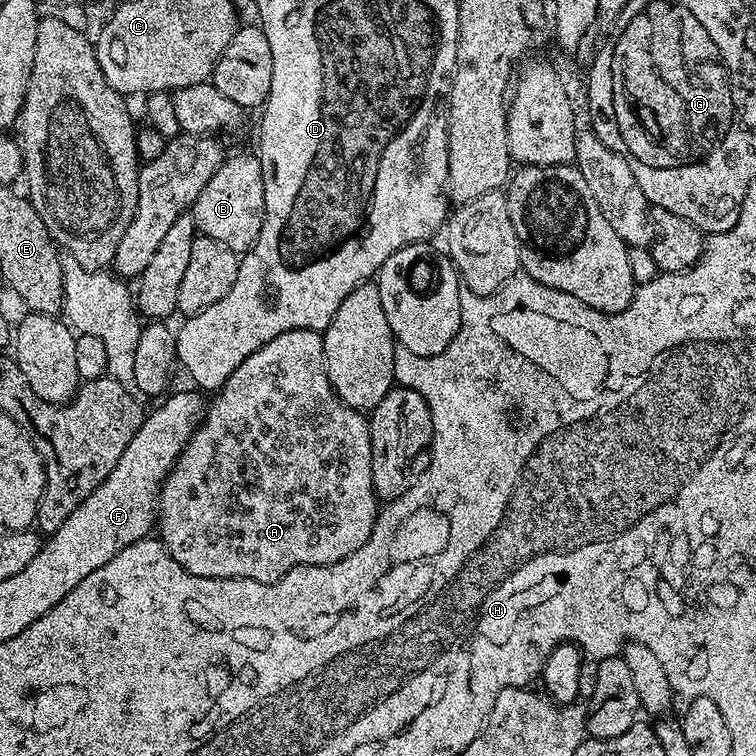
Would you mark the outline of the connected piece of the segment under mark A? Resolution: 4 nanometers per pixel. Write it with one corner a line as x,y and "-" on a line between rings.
305,328
302,330
290,330
286,334
278,334
278,338
266,342
266,346
262,346
257,352
250,354
250,358
246,358
246,362
242,362
242,366
238,366
238,370
234,370
234,374
230,374
230,378
226,378
226,382
213,396
216,397
210,400
210,403
207,405
206,415
200,427
193,432
190,442
184,447
182,454
176,459
176,464
169,470
163,486
160,487
158,539
163,542
165,550
174,558
174,562
178,562
178,566
185,568
191,576
201,576
202,578
242,578
243,580
273,584
278,578
286,575
291,568
297,568
303,564
333,564
350,554
354,554
354,550
358,550
358,546
362,546
366,542
366,538
370,538
378,515
378,497
376,491
372,488
374,486
374,478
370,470
370,430
368,429
368,420
365,413
356,412
350,406
346,406
337,398
336,391
330,386
330,378
326,374
326,366
324,365
323,335
314,330
306,330

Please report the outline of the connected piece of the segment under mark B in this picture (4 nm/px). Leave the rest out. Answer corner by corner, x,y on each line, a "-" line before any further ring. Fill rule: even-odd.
259,155
225,159
198,194
196,203
190,208
190,215
196,222
199,235
226,242
226,246
238,254
247,252
258,238
264,221
264,179

